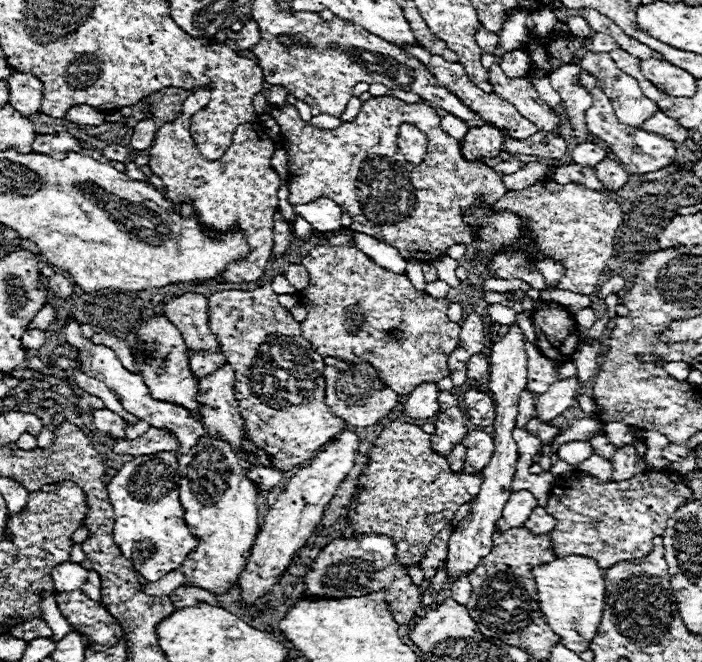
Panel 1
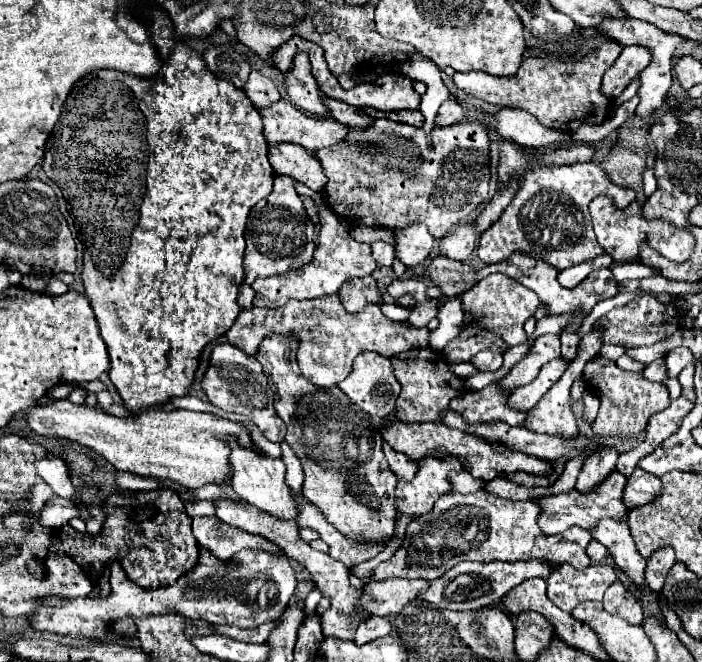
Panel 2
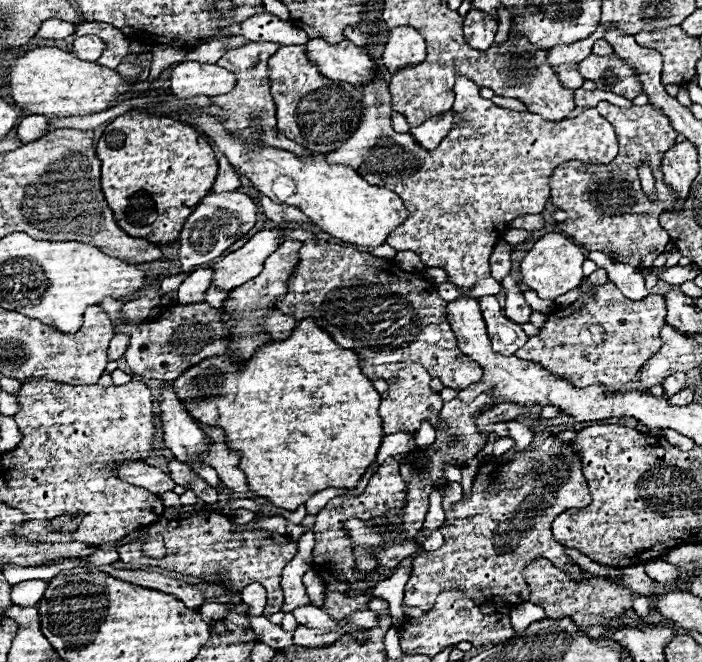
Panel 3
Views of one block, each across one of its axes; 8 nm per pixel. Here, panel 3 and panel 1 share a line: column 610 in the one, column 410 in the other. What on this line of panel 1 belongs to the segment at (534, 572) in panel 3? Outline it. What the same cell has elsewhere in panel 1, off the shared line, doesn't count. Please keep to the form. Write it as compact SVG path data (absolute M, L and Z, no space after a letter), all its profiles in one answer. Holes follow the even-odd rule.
M364 534L350 540L336 538L328 542L322 548L322 552L314 558L312 568L304 578L306 578L306 592L310 596L346 598L384 590L386 602L398 624L408 624L422 608L420 588L412 584L406 568L396 560L396 546L392 538L382 534Z

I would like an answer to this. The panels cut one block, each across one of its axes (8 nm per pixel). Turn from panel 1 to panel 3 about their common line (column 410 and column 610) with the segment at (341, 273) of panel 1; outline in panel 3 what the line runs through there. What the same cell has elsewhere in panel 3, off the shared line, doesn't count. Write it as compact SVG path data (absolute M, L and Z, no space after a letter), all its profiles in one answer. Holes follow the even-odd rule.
M584 280L580 286L580 298L568 308L552 312L540 334L528 338L526 346L520 348L516 356L544 366L552 374L570 380L576 388L600 382L608 392L616 392L636 376L648 356L654 356L660 350L660 330L664 324L666 304L662 296L650 294L644 300L628 300L614 284L604 284L594 290L588 288ZM594 324L604 330L604 340L596 350L580 342L580 330Z

